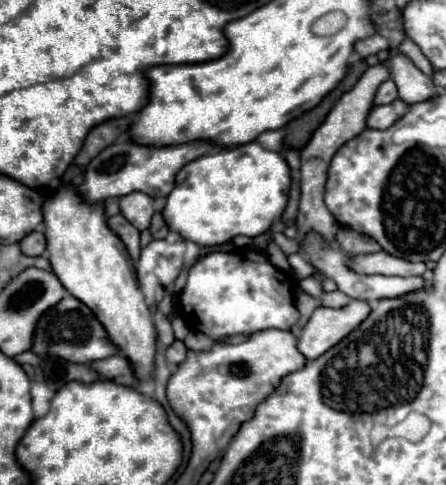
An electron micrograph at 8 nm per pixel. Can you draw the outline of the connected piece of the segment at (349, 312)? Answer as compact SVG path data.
M352 299L340 309L318 307L298 333L298 349L306 359L316 359L334 347L334 343L340 343L368 315L370 305L358 299Z

